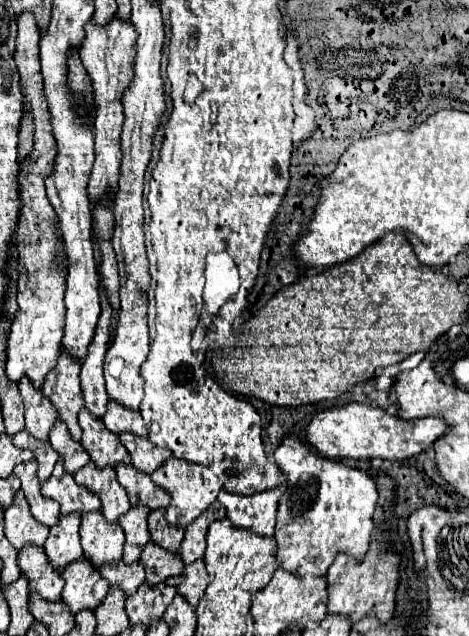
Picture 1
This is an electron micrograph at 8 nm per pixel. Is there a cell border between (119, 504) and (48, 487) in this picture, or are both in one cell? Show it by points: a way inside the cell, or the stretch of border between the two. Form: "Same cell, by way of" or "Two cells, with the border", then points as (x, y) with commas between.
Two cells, with the border (74, 474), (74, 479), (78, 485), (88, 487), (89, 490), (93, 491), (93, 494), (97, 495), (97, 498), (100, 498), (101, 510)

